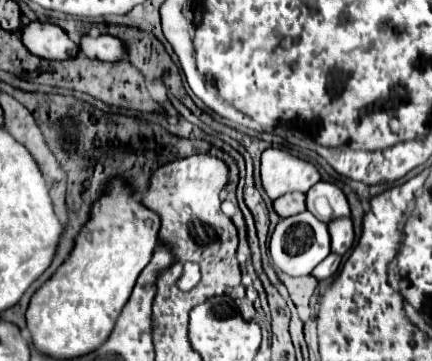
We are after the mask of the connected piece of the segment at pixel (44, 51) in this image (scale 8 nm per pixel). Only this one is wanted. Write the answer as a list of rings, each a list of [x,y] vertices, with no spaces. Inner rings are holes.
[[[29,21],[21,27],[21,41],[33,55],[43,59],[67,59],[69,55],[77,55],[77,43],[73,43],[67,33],[53,25],[41,21]]]

